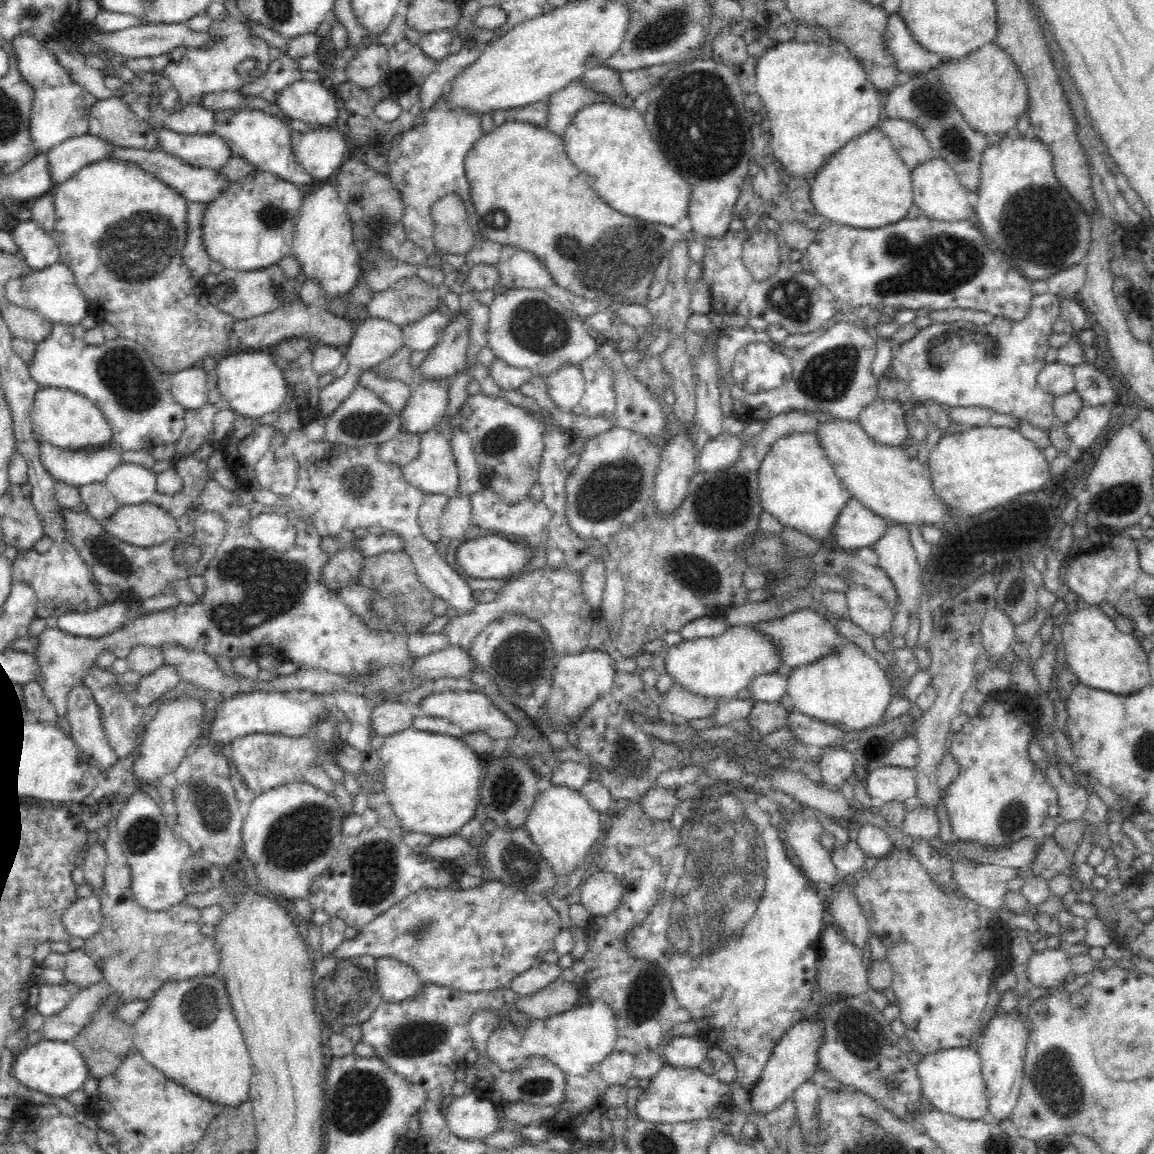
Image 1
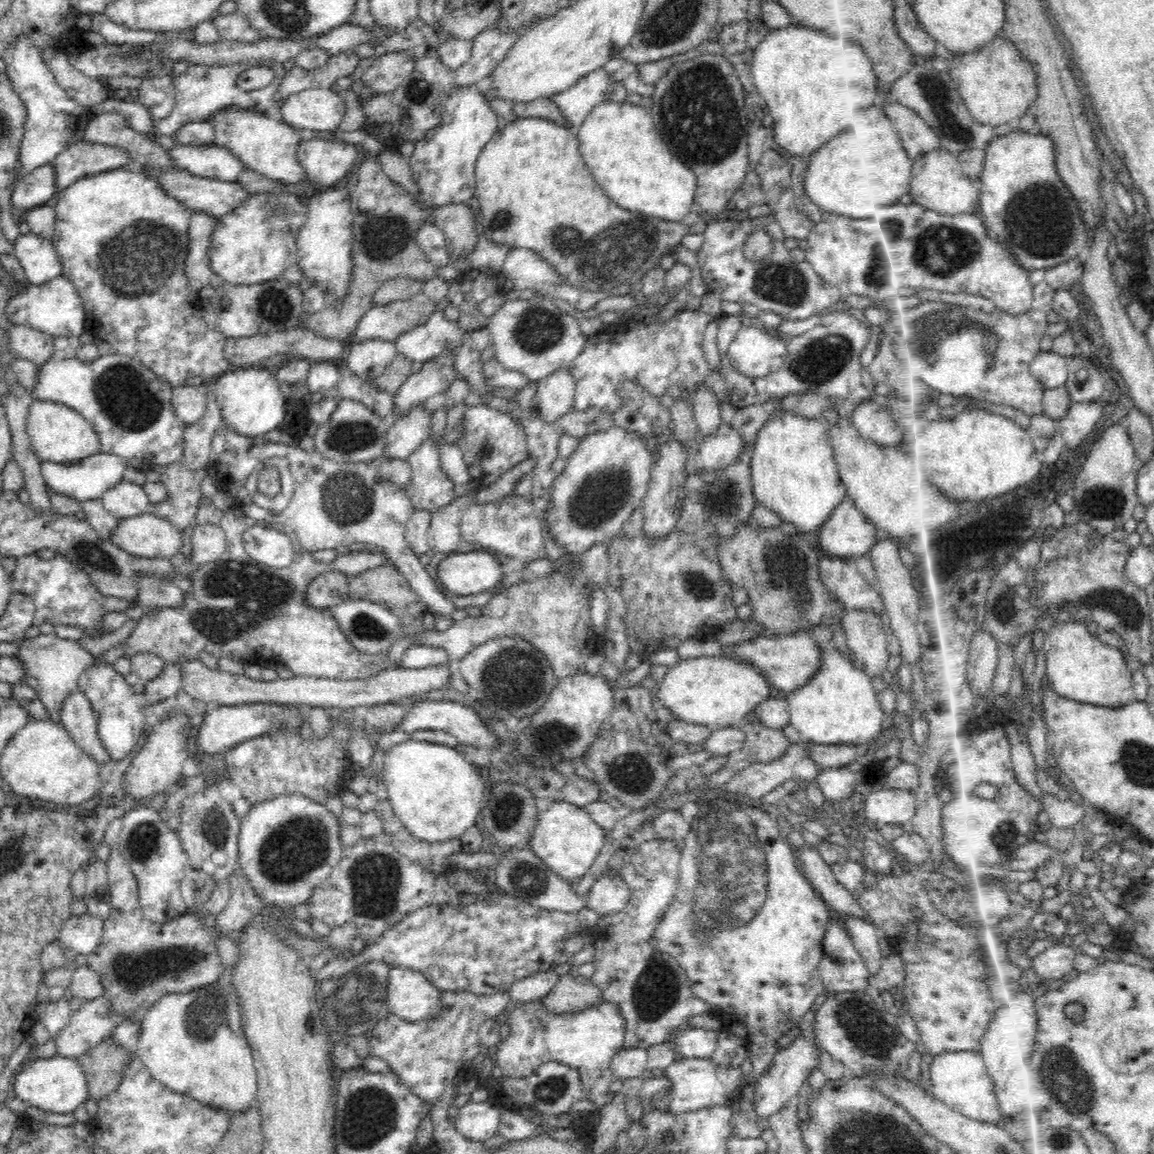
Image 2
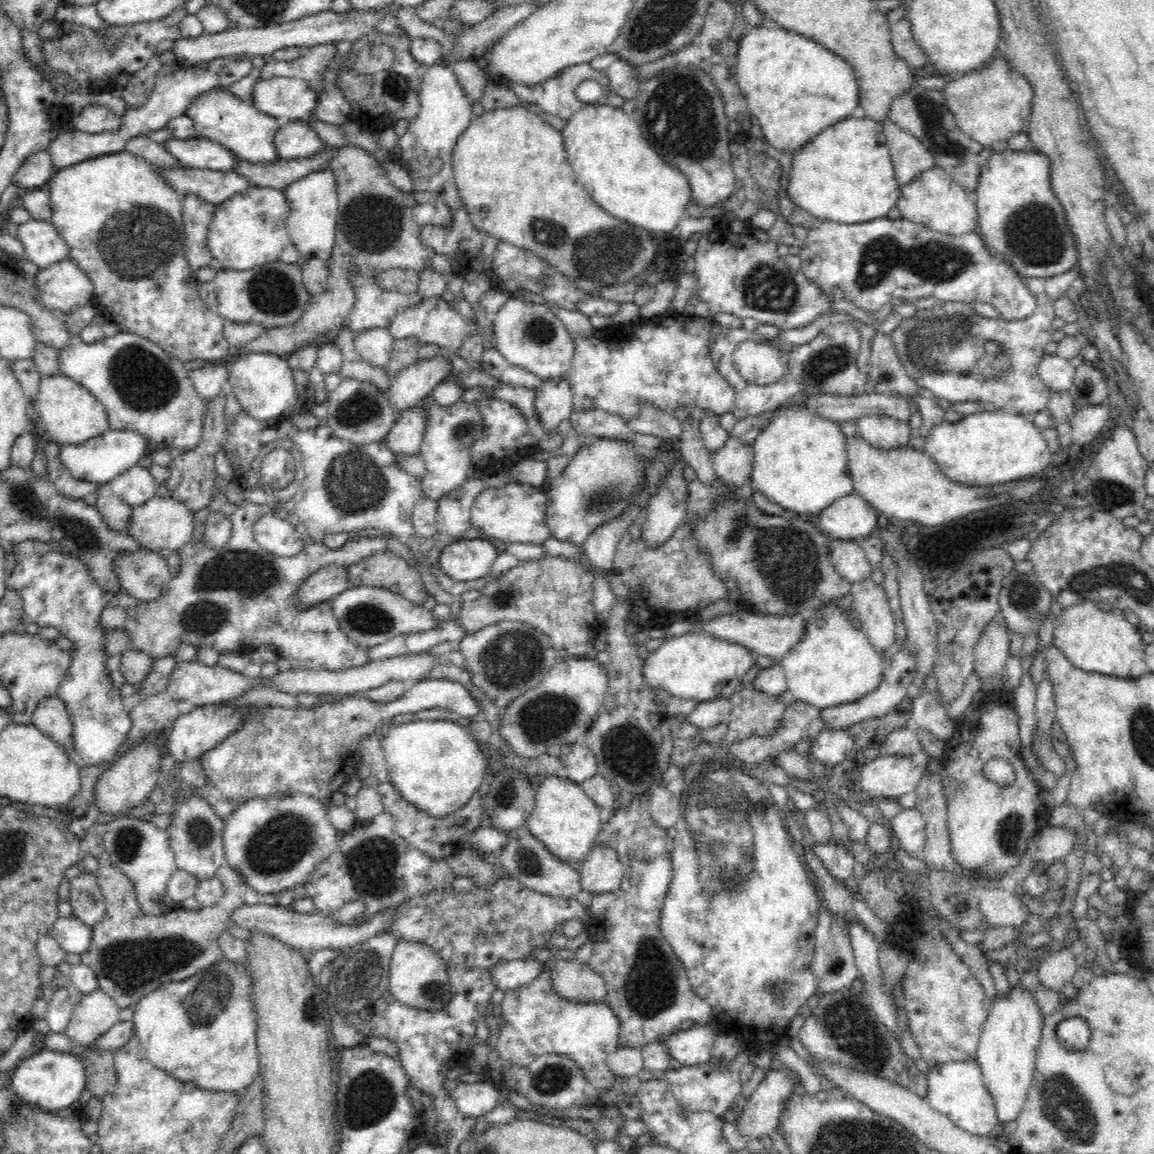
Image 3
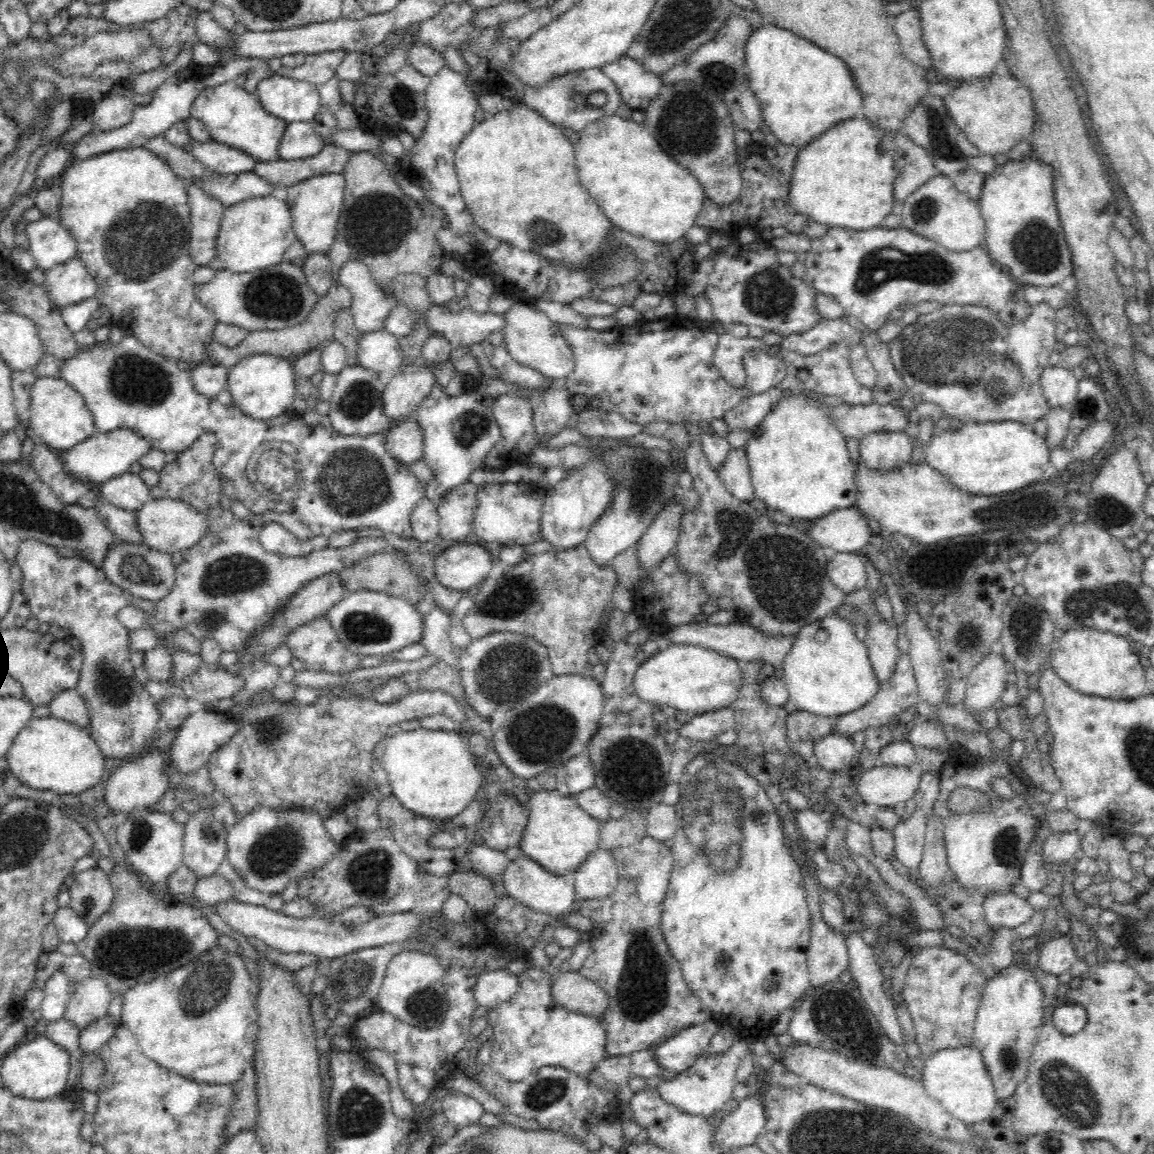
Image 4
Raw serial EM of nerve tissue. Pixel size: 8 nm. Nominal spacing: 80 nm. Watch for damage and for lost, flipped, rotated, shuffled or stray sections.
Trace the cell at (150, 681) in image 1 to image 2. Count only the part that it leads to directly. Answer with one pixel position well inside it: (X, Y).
(168, 683)

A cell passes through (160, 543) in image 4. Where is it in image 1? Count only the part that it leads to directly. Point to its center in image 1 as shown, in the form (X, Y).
(144, 524)

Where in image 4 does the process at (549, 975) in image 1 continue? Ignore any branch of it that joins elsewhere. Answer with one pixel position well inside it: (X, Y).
(494, 987)

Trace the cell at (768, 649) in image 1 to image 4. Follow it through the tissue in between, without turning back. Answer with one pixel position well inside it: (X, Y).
(690, 678)

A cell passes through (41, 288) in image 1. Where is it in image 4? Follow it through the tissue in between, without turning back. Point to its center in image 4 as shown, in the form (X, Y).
(69, 283)

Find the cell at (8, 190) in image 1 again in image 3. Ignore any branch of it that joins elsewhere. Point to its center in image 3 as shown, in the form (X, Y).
(37, 172)

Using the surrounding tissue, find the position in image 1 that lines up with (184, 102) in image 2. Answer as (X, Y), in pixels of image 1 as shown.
(181, 92)

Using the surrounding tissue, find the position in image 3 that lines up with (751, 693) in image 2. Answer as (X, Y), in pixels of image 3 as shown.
(747, 660)

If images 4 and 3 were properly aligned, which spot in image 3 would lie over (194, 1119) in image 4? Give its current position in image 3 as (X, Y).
(203, 1125)

